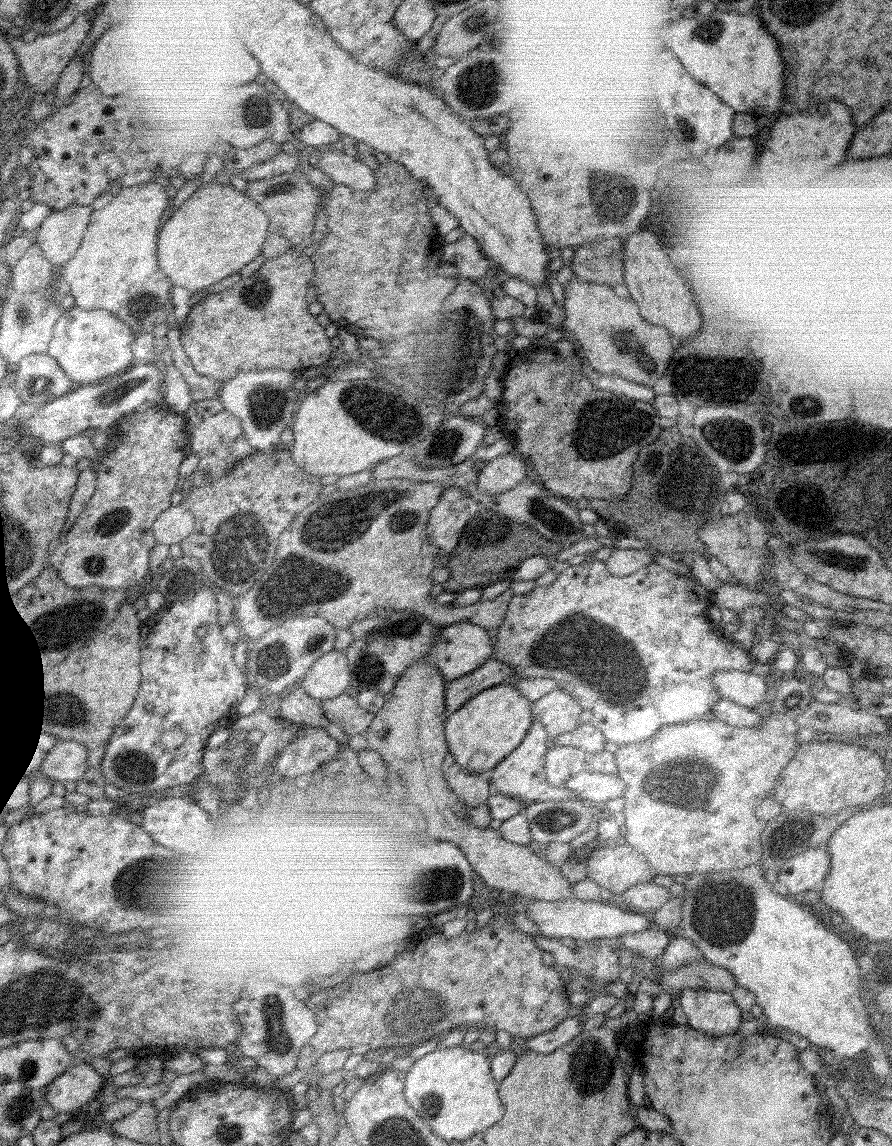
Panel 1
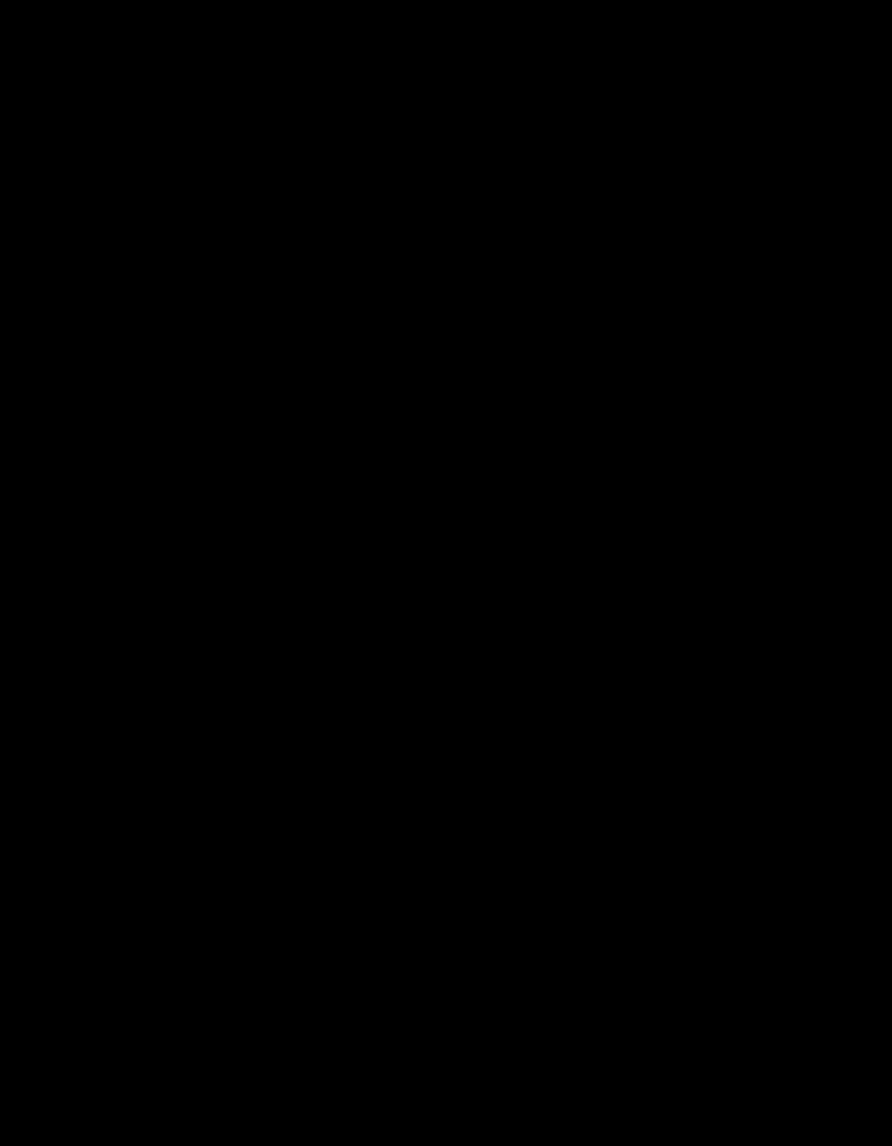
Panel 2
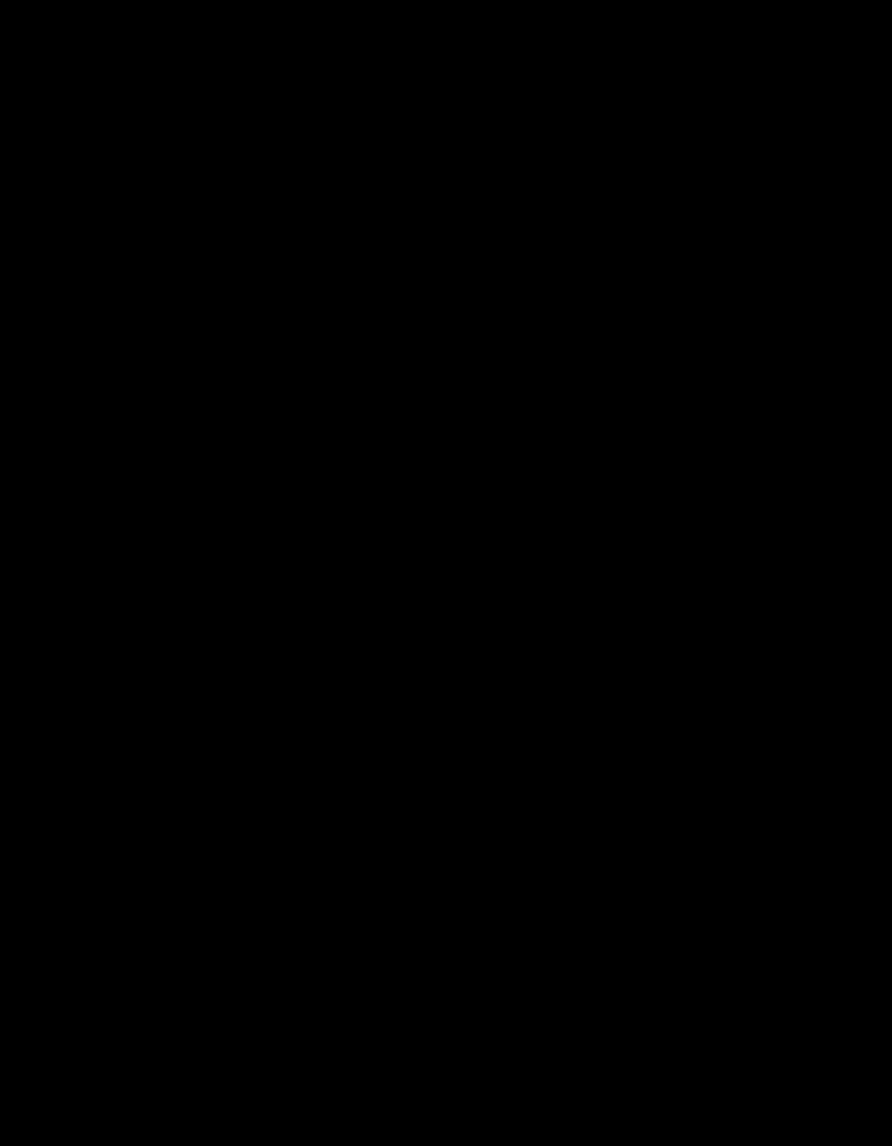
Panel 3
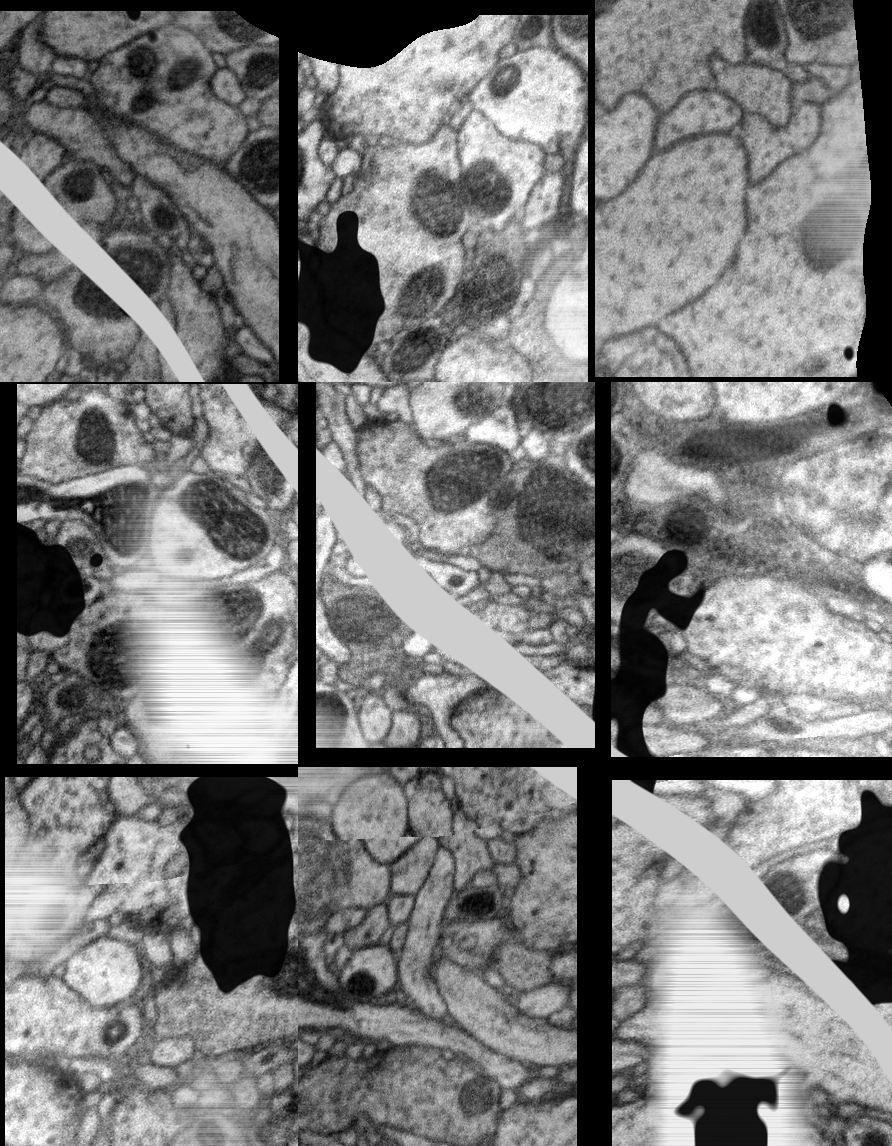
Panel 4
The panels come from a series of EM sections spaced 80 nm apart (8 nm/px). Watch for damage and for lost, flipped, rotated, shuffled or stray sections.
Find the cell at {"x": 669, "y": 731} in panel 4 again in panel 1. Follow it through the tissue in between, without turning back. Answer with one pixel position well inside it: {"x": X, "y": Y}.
{"x": 747, "y": 689}

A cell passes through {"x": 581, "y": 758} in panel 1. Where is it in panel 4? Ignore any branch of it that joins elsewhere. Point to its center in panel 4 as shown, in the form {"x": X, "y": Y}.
{"x": 424, "y": 928}

